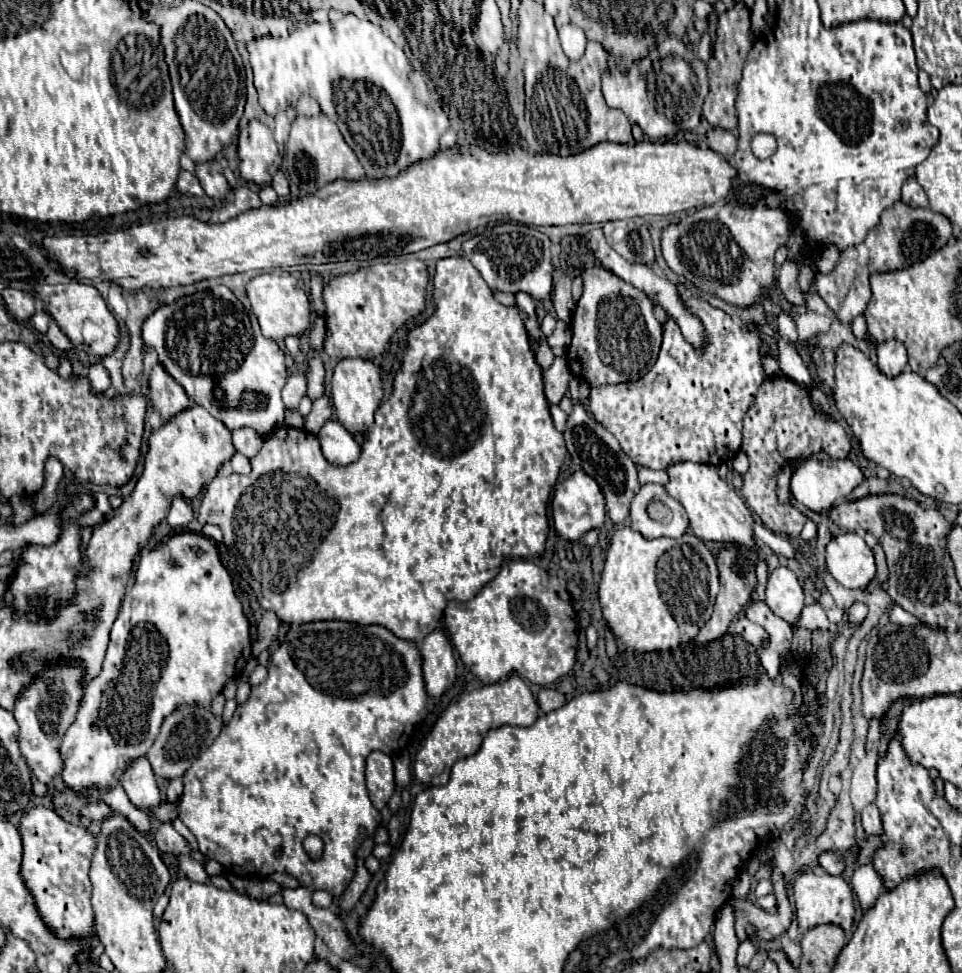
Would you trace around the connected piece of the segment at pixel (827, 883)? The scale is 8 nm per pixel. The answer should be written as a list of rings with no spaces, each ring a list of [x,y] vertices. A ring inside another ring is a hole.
[[[819,865],[814,870],[800,872],[794,880],[794,900],[796,900],[796,920],[800,928],[808,930],[818,924],[838,924],[850,938],[852,920],[856,914],[854,892],[848,886],[848,882],[844,882],[842,876],[830,876]]]

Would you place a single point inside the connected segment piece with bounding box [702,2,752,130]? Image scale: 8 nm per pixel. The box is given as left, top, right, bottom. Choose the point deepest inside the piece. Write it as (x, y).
(725, 69)

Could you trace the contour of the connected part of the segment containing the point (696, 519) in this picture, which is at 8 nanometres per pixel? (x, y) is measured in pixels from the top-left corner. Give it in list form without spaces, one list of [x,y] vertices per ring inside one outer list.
[[[680,462],[668,466],[670,482],[666,484],[666,492],[680,500],[680,504],[688,512],[692,532],[702,540],[712,542],[728,542],[728,544],[742,544],[750,550],[756,550],[754,540],[754,518],[744,504],[744,500],[736,494],[734,486],[728,486],[710,464],[694,464],[694,462]]]

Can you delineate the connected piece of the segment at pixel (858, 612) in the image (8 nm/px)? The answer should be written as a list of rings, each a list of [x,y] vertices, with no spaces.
[[[856,602],[848,610],[848,620],[850,622],[862,622],[866,618],[866,614],[868,614],[868,606],[862,604],[862,602]]]

